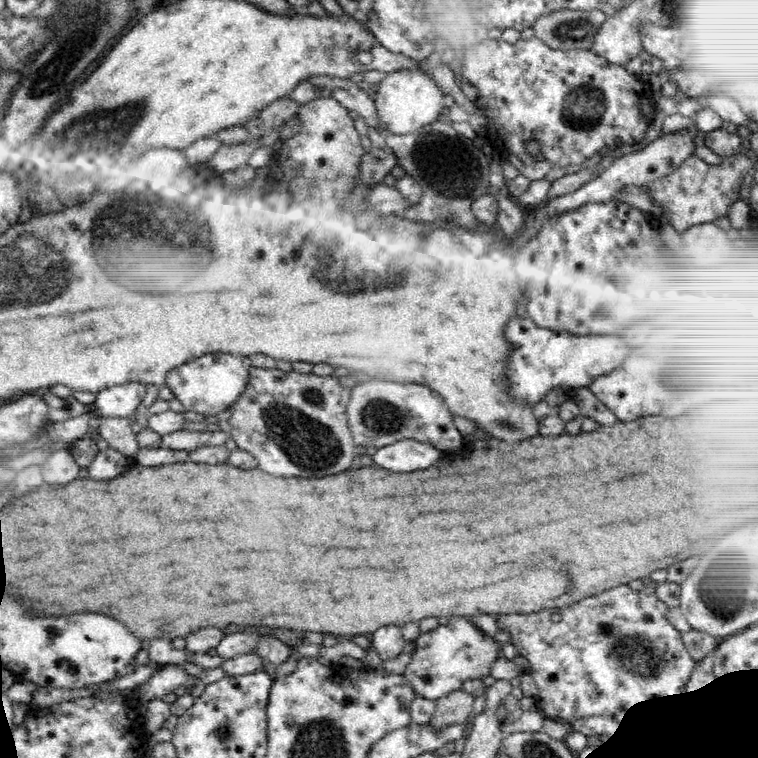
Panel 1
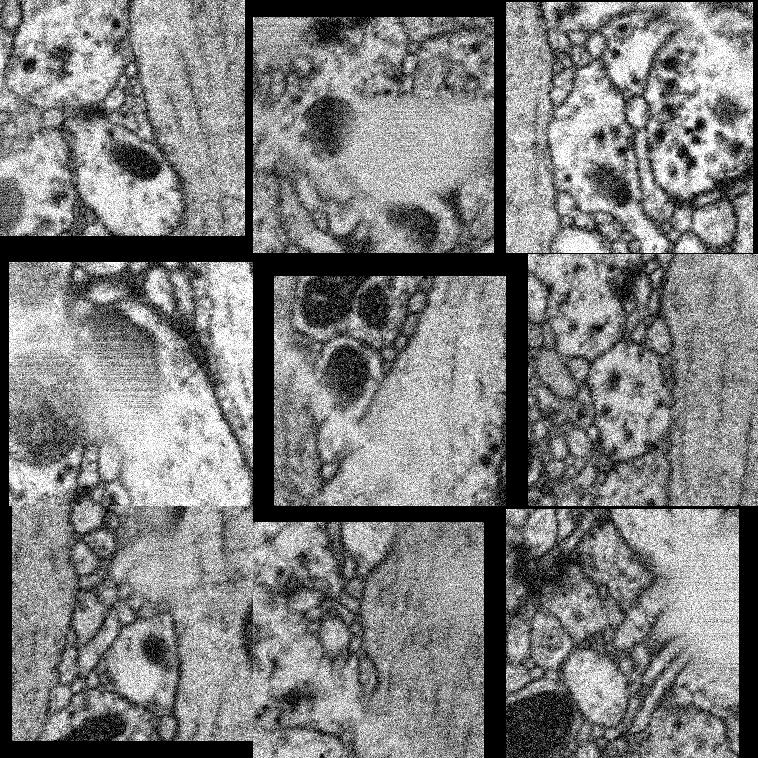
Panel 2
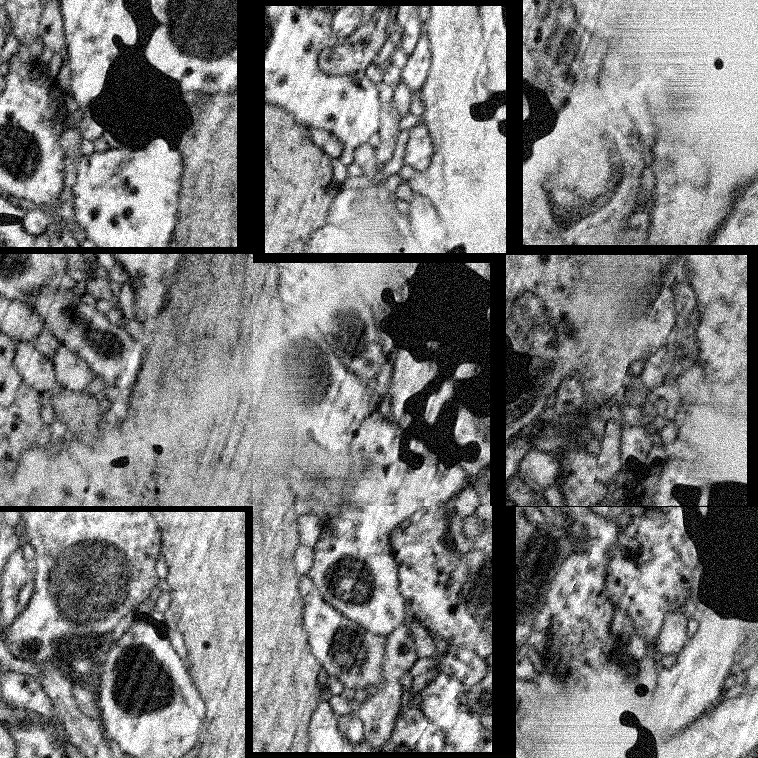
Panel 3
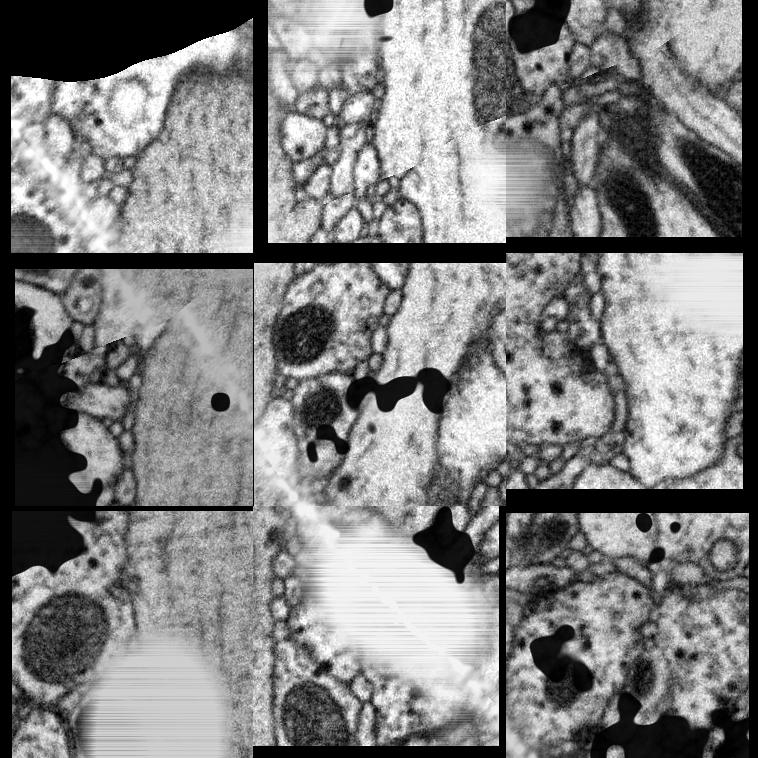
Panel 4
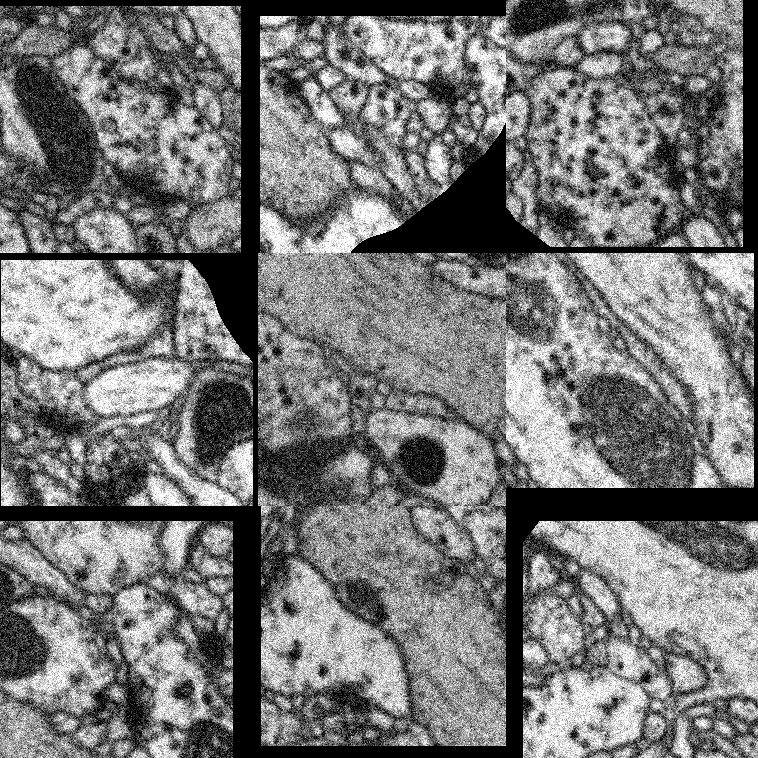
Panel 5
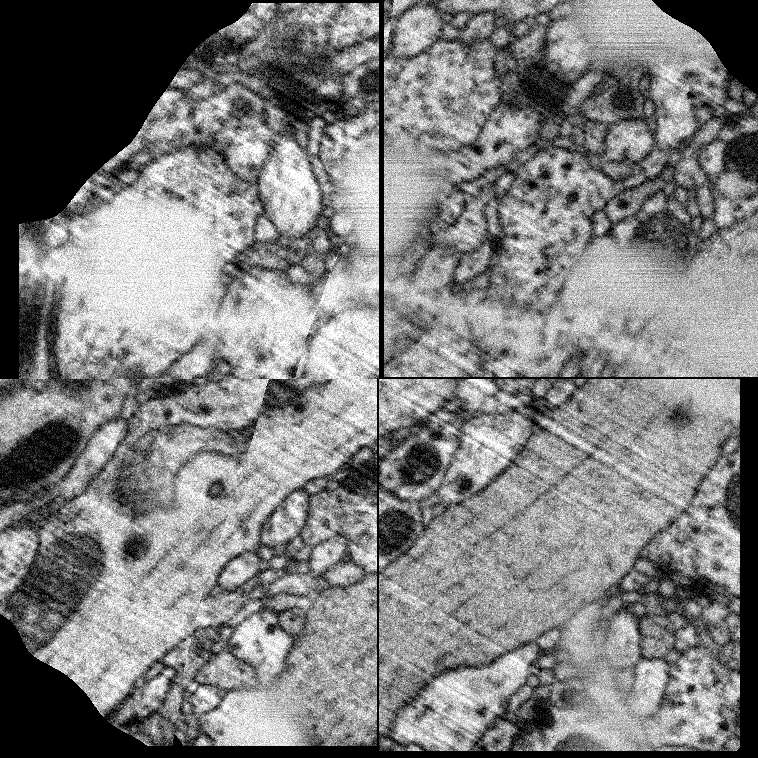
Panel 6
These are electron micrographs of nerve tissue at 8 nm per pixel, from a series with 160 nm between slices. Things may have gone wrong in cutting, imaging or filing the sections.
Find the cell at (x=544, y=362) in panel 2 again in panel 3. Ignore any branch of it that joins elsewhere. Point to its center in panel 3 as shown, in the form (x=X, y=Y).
(x=79, y=412)

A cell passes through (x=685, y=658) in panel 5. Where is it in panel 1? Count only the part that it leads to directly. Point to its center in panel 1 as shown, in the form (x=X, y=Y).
(x=120, y=400)

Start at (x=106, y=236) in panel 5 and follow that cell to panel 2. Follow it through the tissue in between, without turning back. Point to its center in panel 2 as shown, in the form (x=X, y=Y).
(x=715, y=224)

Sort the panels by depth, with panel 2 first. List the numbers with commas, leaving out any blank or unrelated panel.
2, 1, 4, 6, 3, 5

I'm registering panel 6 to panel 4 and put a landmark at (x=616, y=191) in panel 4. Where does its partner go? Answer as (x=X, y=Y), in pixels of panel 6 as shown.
(x=77, y=416)

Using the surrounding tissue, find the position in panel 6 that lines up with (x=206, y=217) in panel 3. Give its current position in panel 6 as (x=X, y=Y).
(x=411, y=643)

